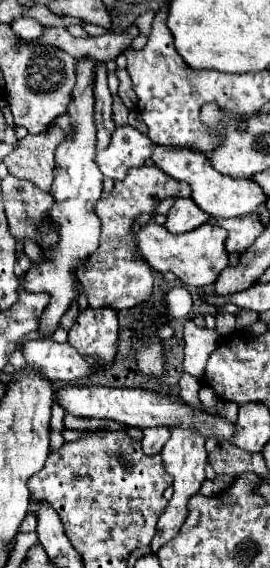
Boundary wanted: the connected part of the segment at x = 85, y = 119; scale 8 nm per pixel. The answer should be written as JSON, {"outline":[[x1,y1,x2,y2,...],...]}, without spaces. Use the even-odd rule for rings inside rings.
{"outline":[[78,60,78,84,74,86,74,100,70,104,70,118,72,118,72,128,74,134,64,140,58,150,56,150,56,172,54,172,54,184,52,184,52,194,54,194,54,208,48,212,48,216,58,224,60,228,60,240,54,248,44,248,44,254,50,262,42,266,34,266,26,276,24,276,24,286,26,290,42,290,50,292,50,304,46,312,42,314,44,322,40,324,40,332,52,334,58,324,62,314,68,310,70,302,78,296,74,272,76,266,98,248,98,238,100,238,100,220,94,212,94,206,102,194,102,174,98,166,94,164,96,156,96,126,92,122,92,106,94,106,94,96,92,96,92,80,94,80,94,66,96,62,88,60]]}

